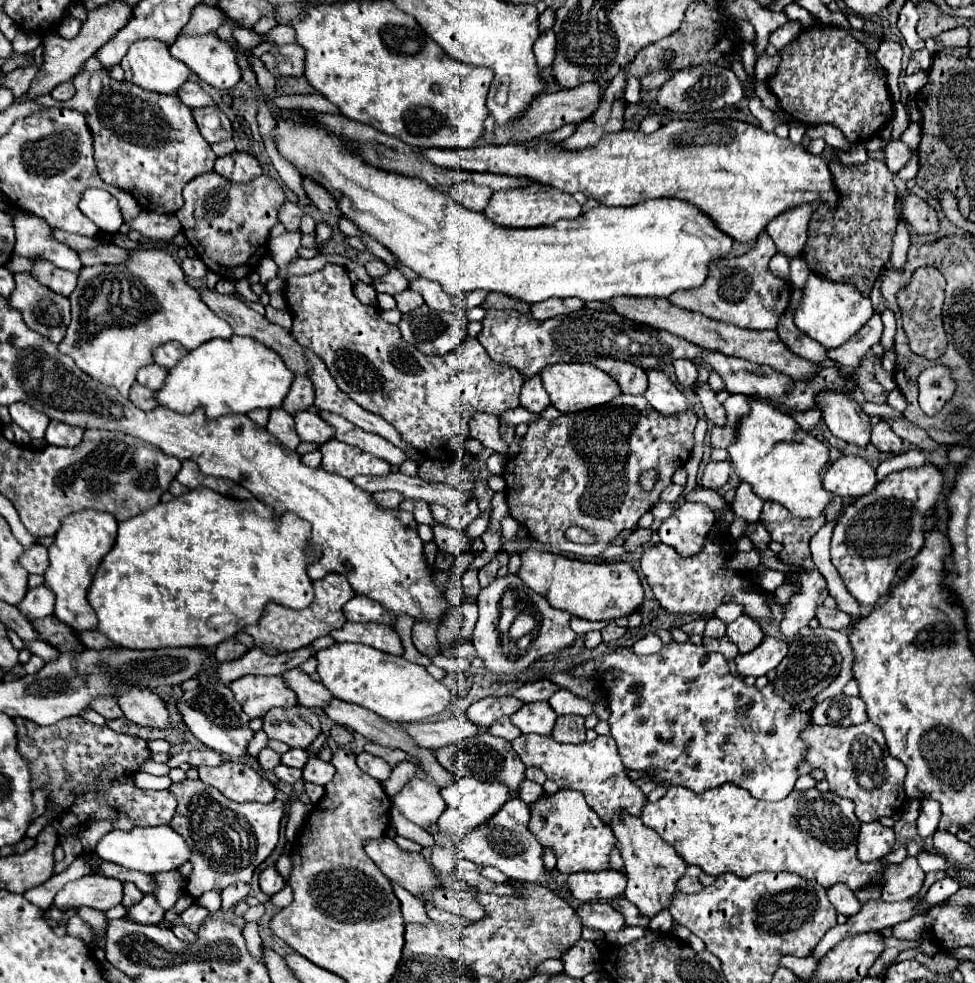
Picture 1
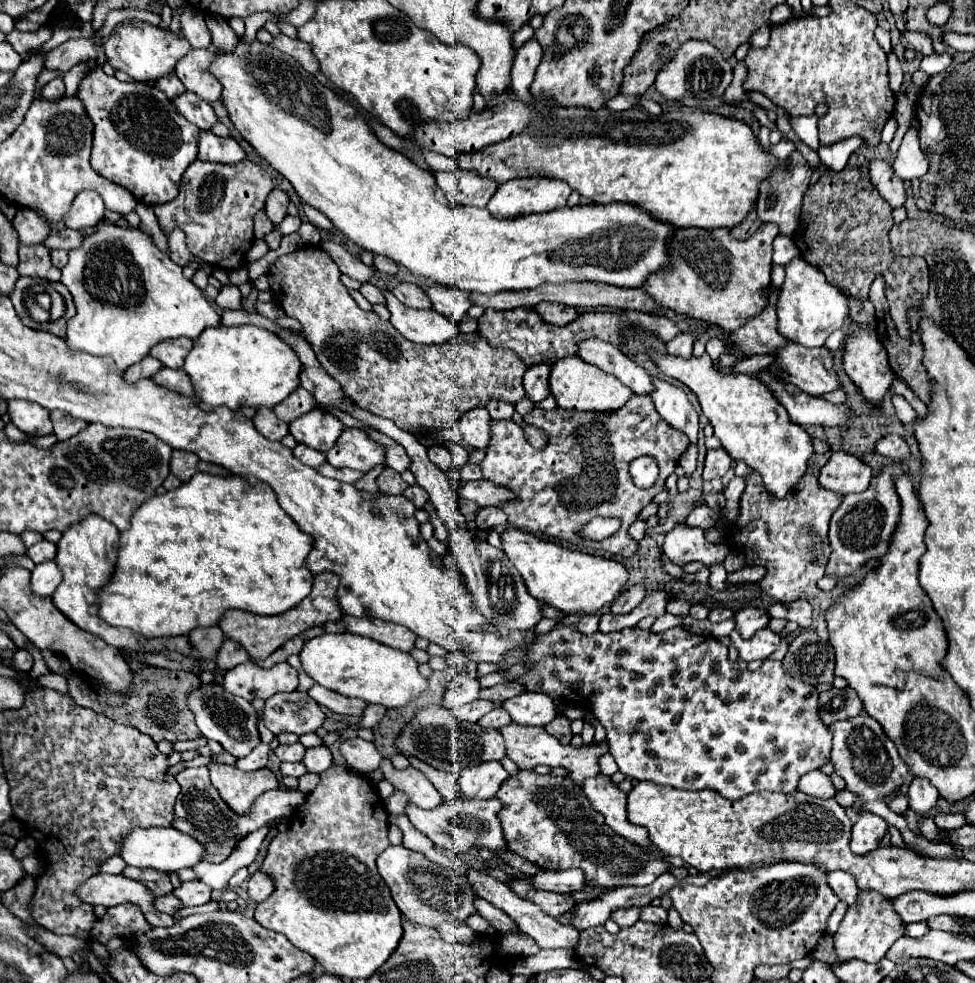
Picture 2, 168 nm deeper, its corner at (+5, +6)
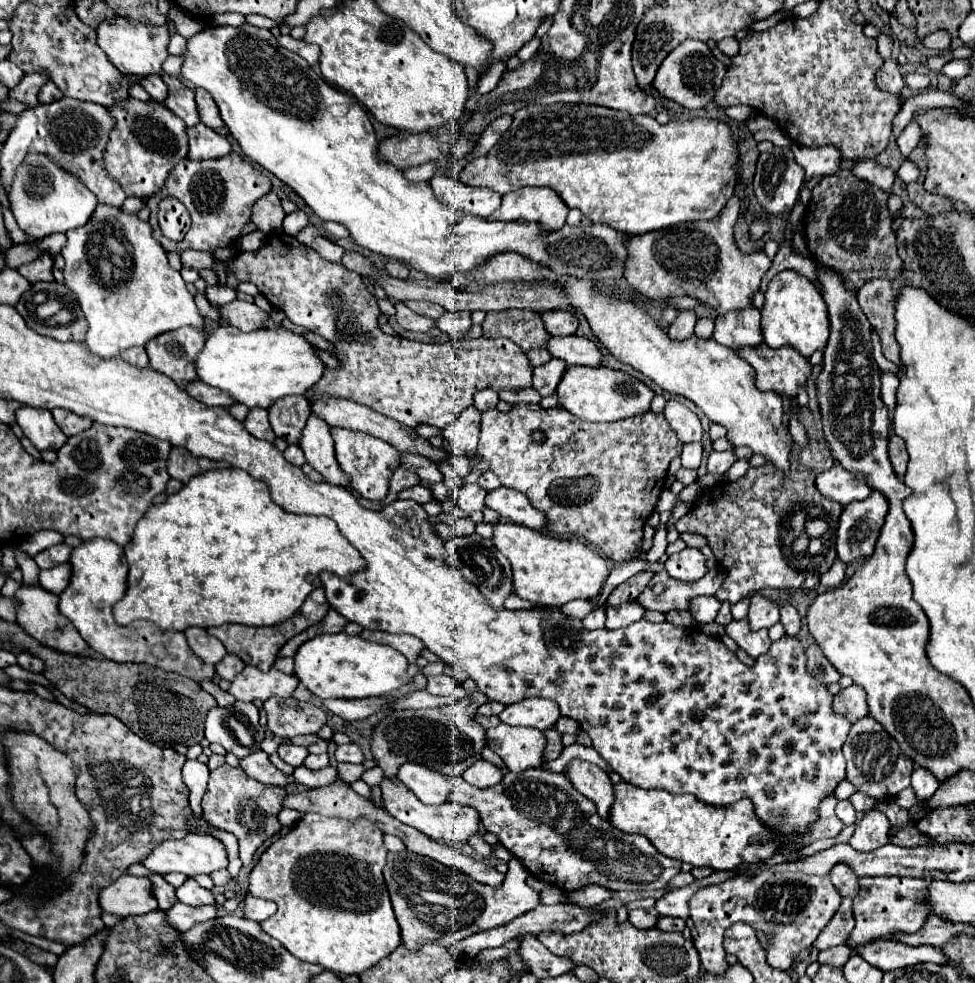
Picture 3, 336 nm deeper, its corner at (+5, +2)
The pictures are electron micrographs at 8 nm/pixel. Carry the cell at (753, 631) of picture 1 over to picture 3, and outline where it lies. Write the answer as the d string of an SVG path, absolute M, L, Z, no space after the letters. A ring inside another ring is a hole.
M753 595L747 621L749 621L751 631L769 629L771 625L775 625L779 621L779 607L773 601L765 599L763 595Z

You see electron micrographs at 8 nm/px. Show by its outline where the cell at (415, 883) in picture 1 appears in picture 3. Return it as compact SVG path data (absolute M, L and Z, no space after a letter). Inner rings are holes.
M411 851L389 853L383 875L401 927L401 943L411 951L439 939L443 939L445 947L453 947L473 933L507 925L541 903L541 893L525 883L527 869L519 859L509 861L509 873L497 889L481 885L457 869Z

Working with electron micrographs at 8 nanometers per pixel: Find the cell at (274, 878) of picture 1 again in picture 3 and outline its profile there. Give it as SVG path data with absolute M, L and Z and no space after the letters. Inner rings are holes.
M247 895L243 911L245 911L247 919L255 919L257 923L261 923L261 921L269 919L277 911L277 905L271 903L271 901L267 901L267 899L259 899L259 897Z

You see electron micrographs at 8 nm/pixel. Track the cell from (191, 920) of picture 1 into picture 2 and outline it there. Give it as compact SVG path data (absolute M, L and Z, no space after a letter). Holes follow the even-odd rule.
M187 881L181 883L181 887L173 889L173 895L179 897L185 907L191 907L191 905L207 903L211 899L211 889L201 881Z

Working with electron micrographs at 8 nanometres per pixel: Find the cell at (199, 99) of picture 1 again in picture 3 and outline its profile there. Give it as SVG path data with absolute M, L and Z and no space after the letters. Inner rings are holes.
M147 75L147 77L141 81L141 85L145 87L145 91L147 91L155 101L163 103L163 101L167 99L169 87L161 81L161 77L159 77L159 75Z

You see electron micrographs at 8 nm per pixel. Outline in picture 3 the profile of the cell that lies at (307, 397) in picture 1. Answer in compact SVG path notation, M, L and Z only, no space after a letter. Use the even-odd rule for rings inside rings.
M303 395L283 397L269 407L269 421L277 437L287 439L289 443L297 443L299 435L311 415L309 401Z

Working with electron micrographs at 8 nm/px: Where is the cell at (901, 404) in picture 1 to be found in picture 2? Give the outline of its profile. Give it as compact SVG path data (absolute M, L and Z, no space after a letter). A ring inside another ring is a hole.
M893 395L891 397L893 405L895 405L895 411L897 411L897 417L903 421L903 423L913 423L917 419L917 413L913 411L913 407L899 395Z

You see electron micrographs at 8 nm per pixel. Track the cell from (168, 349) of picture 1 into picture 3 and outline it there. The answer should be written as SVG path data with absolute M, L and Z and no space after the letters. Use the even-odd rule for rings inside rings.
M183 327L171 333L163 333L151 339L145 349L151 361L151 369L165 373L177 385L185 385L195 375L195 359L199 349L203 349L205 333L193 327Z

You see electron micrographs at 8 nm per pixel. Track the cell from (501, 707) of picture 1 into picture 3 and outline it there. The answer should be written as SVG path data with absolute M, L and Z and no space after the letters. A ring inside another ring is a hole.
M431 675L431 677L427 677L427 691L431 693L431 695L441 695L441 697L447 697L455 687L461 687L457 681L453 681L453 677L449 677L449 675Z

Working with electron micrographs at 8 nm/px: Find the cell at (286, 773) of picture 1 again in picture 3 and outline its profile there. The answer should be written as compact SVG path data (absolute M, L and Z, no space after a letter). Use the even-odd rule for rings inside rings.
M301 765L301 767L295 767L293 777L295 777L295 783L301 783L301 785L305 785L309 789L315 789L315 787L329 785L337 777L337 769L333 769L329 765L329 767L323 767L319 771L311 771L305 765Z

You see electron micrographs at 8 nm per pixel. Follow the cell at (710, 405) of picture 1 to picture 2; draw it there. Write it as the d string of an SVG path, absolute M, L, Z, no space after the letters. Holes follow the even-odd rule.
M649 349L647 357L663 375L681 381L697 395L701 409L713 425L723 449L727 449L733 459L741 459L753 471L759 471L769 493L783 499L791 489L795 489L807 471L809 457L813 455L811 435L789 419L785 407L775 399L773 391L761 379L743 373L723 375L713 367L707 353L701 357L691 355L689 359L681 359Z

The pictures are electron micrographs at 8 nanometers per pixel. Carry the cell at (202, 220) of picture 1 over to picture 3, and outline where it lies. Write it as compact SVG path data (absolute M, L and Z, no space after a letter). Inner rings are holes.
M229 153L227 157L207 161L185 159L171 171L165 187L147 199L147 207L151 211L149 225L153 227L153 237L161 243L165 251L177 251L177 253L185 249L213 253L219 247L233 247L241 237L241 229L251 221L251 207L255 205L257 199L261 199L269 191L271 191L271 179L267 177L267 173L263 173L251 161L239 157L237 153ZM167 197L177 197L191 213L193 221L191 229L179 243L167 239L157 223L159 203L161 199Z

